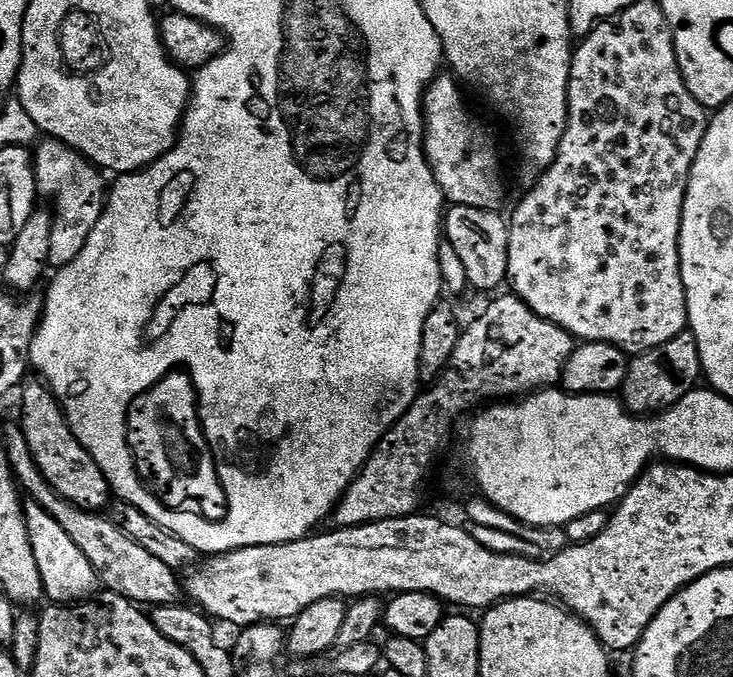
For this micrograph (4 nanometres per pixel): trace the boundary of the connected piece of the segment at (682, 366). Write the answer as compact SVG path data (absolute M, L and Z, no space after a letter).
M691 331L678 334L670 342L648 352L641 352L629 363L628 373L622 389L622 403L629 412L645 418L667 410L701 383L702 369L698 342L692 337Z

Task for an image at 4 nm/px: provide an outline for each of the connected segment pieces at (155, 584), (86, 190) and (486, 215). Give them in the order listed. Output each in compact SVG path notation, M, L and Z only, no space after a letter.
M13 422L5 426L2 442L6 446L8 461L21 493L27 499L38 502L38 506L42 506L42 510L46 510L46 514L50 514L50 518L54 518L54 522L66 530L67 536L76 543L78 550L86 554L90 566L94 566L94 574L98 574L101 585L107 591L126 598L134 605L148 604L152 608L179 605L185 599L186 588L181 577L170 566L166 566L166 562L154 558L154 554L149 554L143 546L138 546L138 542L126 538L126 534L122 534L122 530L118 530L118 526L114 526L107 515L74 506L70 501L63 500L48 485L38 462L34 462L34 454L30 454L30 442L26 442L26 434L19 423Z
M44 138L35 145L34 167L36 170L36 191L41 197L52 200L54 209L52 218L52 234L50 236L49 265L53 269L64 268L78 254L82 254L82 246L98 226L106 203L105 173L97 168L91 160L80 152L75 152L61 140Z
M452 204L451 207L447 209L444 213L444 218L442 221L442 232L446 237L446 243L450 246L454 246L454 251L458 254L458 259L462 261L462 267L466 269L466 278L468 279L469 285L474 289L477 288L480 292L492 292L495 293L497 290L495 288L505 287L506 281L508 279L508 263L510 262L510 250L508 247L510 246L510 238L508 237L508 226L509 221L507 219L504 220L500 217L501 213L499 211L490 209L490 208L475 208L474 206L462 206L461 204Z

